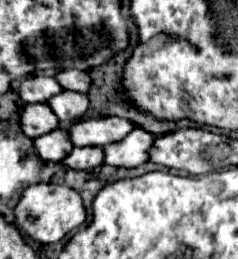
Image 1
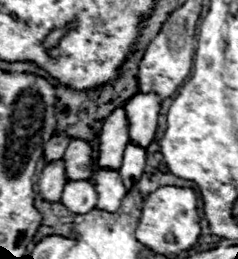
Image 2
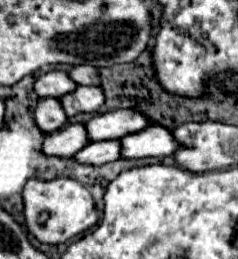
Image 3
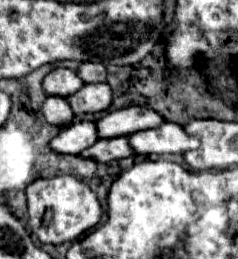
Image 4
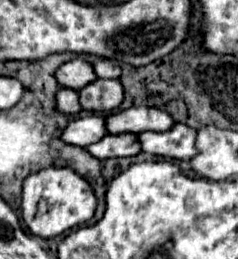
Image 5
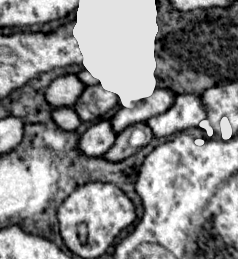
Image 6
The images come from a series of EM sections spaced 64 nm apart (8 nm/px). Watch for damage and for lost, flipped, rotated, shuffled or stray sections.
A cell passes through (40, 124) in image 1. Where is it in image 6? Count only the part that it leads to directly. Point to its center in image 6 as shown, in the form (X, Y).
(68, 118)

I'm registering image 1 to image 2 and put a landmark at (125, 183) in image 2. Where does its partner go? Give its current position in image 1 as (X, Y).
(72, 155)

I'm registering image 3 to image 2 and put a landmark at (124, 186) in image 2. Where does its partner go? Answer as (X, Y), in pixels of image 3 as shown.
(68, 155)

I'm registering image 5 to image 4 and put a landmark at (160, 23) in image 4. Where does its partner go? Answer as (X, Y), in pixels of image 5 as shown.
(171, 28)

